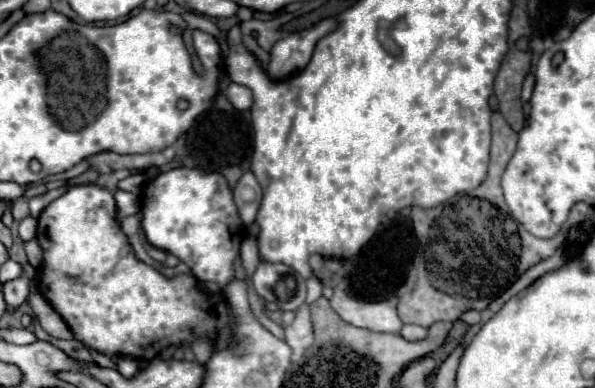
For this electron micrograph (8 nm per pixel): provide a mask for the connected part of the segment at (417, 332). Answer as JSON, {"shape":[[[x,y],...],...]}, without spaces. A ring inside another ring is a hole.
{"shape":[[[404,325],[400,333],[402,333],[402,337],[406,337],[410,341],[418,341],[418,339],[424,339],[428,335],[428,331],[420,325]]]}

